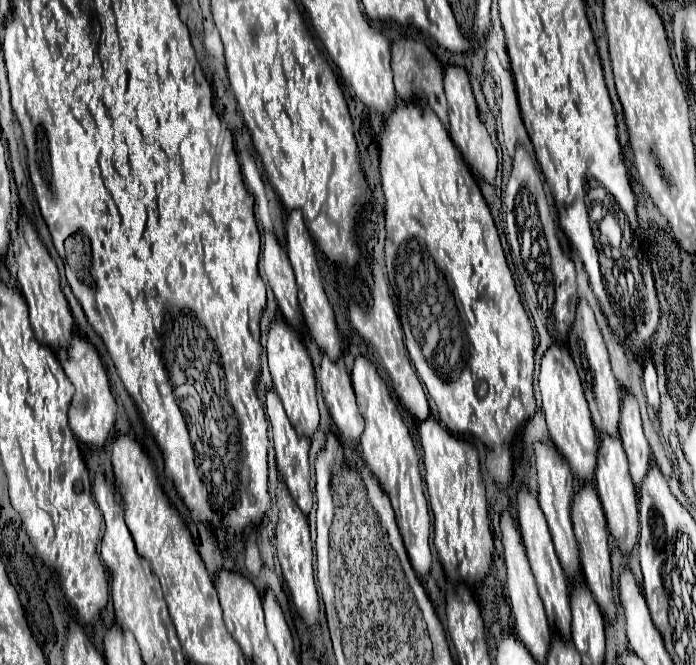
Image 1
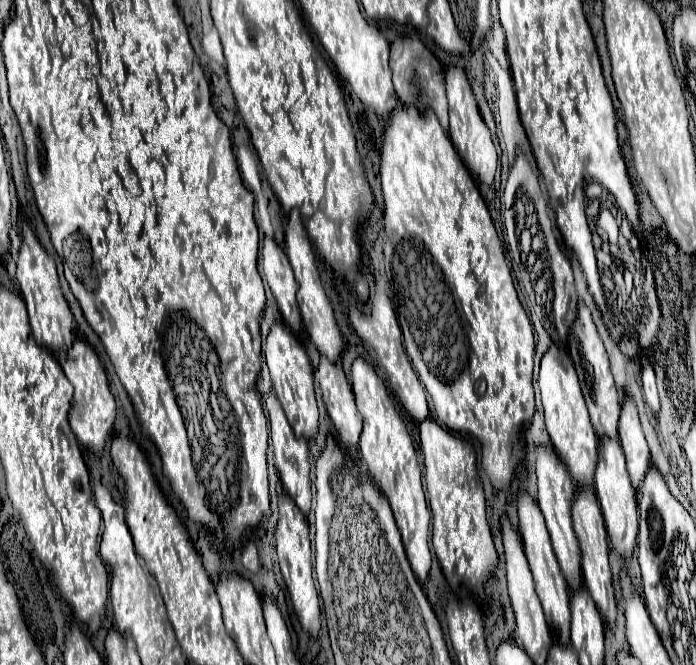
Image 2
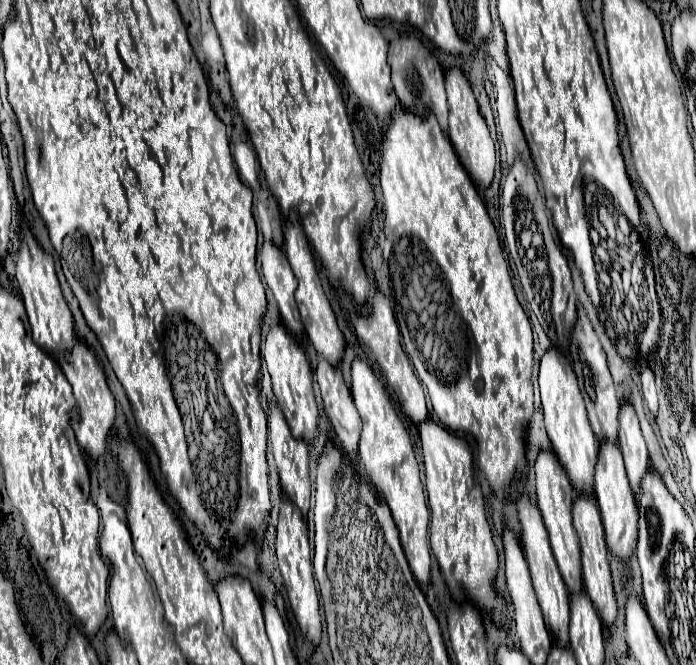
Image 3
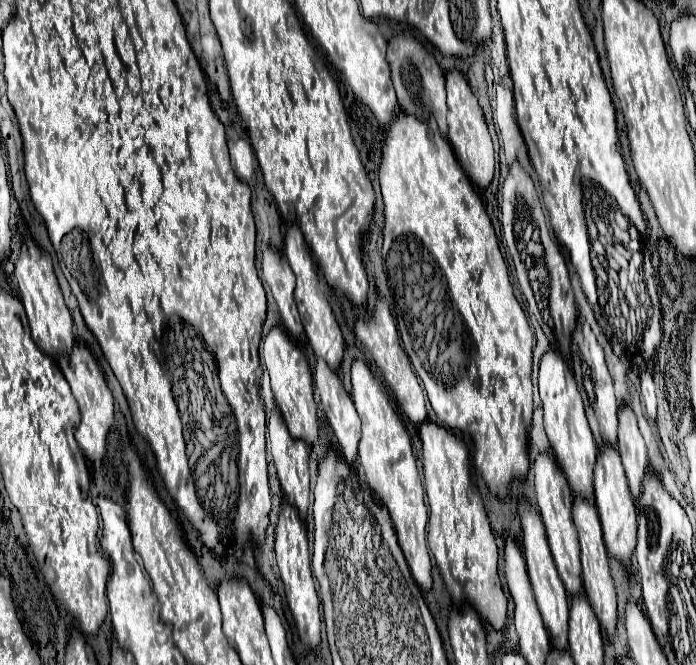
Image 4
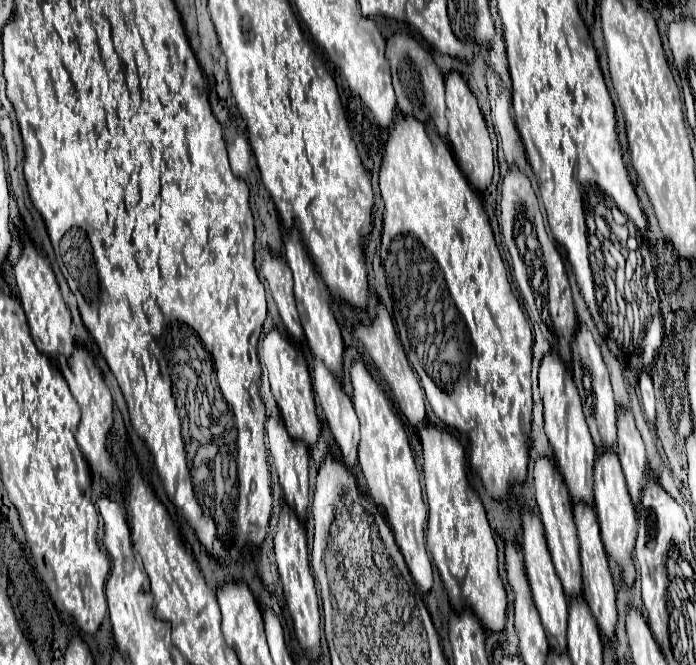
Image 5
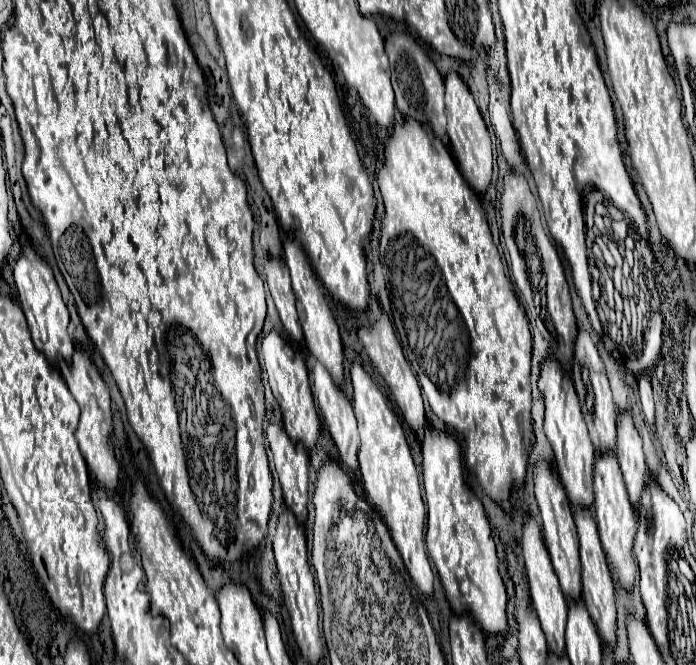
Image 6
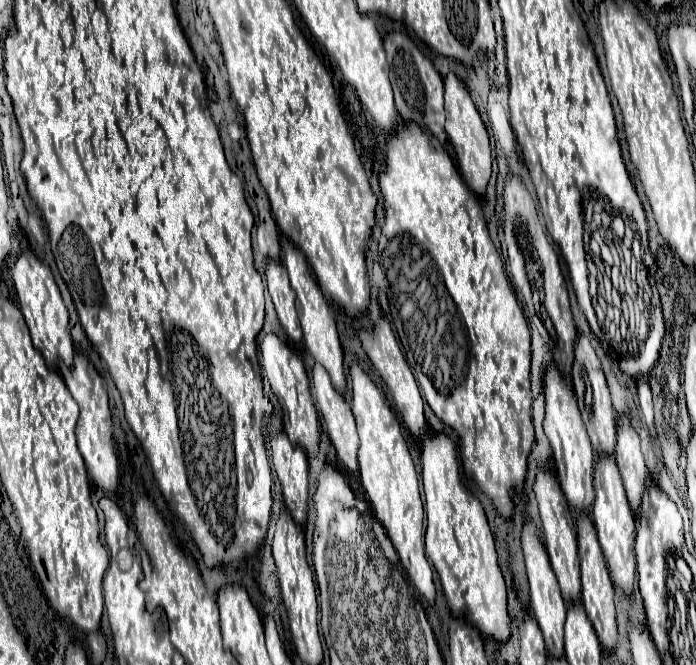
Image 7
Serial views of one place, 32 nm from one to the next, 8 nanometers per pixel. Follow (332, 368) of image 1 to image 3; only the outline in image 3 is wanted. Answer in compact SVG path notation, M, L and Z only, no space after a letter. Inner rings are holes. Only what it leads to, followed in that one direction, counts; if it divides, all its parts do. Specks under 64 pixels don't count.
M318 358L318 366L314 374L320 388L324 412L330 418L330 424L340 440L344 454L354 462L358 454L362 420L356 412L352 394L344 384L340 368L332 368L324 358Z

